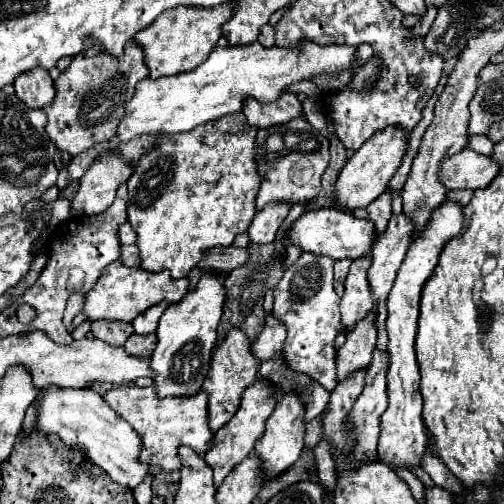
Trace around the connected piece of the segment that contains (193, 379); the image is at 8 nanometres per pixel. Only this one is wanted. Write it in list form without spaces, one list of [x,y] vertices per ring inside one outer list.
[[[207,272],[197,286],[177,304],[167,306],[157,328],[157,348],[151,356],[151,368],[157,372],[155,388],[159,396],[193,396],[211,366],[211,350],[217,340],[217,326],[225,304],[225,274]]]

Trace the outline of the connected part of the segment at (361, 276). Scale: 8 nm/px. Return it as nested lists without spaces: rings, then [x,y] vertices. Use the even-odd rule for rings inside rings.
[[[363,256],[353,260],[349,276],[345,280],[345,294],[341,298],[341,318],[347,330],[355,326],[355,322],[363,320],[367,312],[373,308],[375,298],[371,296],[367,270],[371,266],[371,256]]]

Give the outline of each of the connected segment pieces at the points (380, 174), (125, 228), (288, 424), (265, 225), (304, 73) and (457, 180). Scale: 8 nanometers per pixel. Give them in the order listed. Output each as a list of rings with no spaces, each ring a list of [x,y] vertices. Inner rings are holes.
[[[387,126],[385,130],[375,132],[359,152],[353,154],[353,158],[347,160],[345,168],[341,170],[337,178],[337,206],[345,210],[355,210],[355,208],[365,208],[371,204],[377,196],[381,196],[387,190],[389,180],[401,166],[401,160],[407,152],[407,140],[409,136],[401,126]]]
[[[123,224],[121,228],[119,228],[119,240],[121,240],[121,244],[135,244],[137,242],[137,234],[135,234],[135,230],[131,228],[131,224]]]
[[[293,392],[283,394],[283,398],[275,406],[275,412],[267,420],[265,434],[255,444],[255,454],[263,462],[263,470],[267,474],[267,480],[279,476],[281,472],[289,470],[295,464],[295,460],[299,458],[299,454],[305,446],[303,436],[305,436],[305,406],[299,400],[299,396],[295,396]]]
[[[271,202],[263,210],[259,210],[247,230],[251,236],[251,244],[261,246],[261,244],[273,242],[279,226],[287,218],[291,206],[293,206],[291,202]]]
[[[259,42],[249,46],[217,46],[209,60],[199,64],[191,72],[163,76],[157,80],[145,78],[137,84],[133,98],[125,104],[125,116],[119,122],[119,142],[131,142],[143,134],[175,134],[187,132],[209,120],[217,120],[231,112],[241,112],[241,104],[247,96],[259,102],[273,102],[285,92],[285,86],[301,80],[309,80],[317,74],[333,74],[349,68],[355,62],[357,50],[351,46],[317,46],[303,42],[297,48],[263,48]]]
[[[463,148],[459,154],[443,160],[441,178],[449,190],[487,188],[499,174],[499,164],[475,150]]]

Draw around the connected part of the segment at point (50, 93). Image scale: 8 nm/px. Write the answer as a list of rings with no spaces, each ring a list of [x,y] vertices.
[[[39,66],[19,74],[15,78],[13,86],[15,86],[17,96],[31,108],[45,108],[55,98],[53,80],[51,80],[49,72]]]

